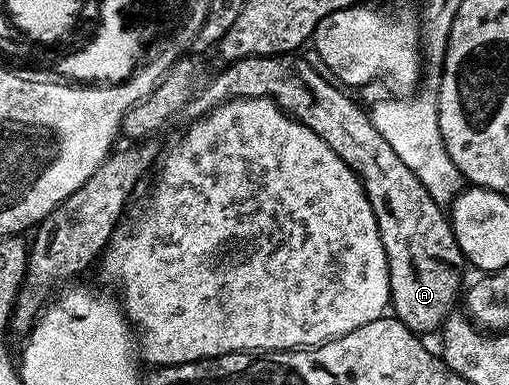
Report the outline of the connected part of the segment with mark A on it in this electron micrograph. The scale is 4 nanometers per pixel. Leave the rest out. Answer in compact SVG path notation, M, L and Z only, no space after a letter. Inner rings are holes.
M290 53L234 59L218 75L211 76L205 88L190 103L189 90L197 83L197 67L189 57L182 57L169 68L155 89L147 93L147 97L127 109L120 134L124 138L126 135L129 141L148 140L160 127L167 126L169 118L185 106L186 113L193 115L189 117L200 117L234 97L273 100L286 115L319 133L319 137L331 145L333 152L356 171L375 213L377 228L381 230L383 249L389 262L392 314L416 335L428 336L428 331L436 327L438 330L449 318L463 291L461 266L466 266L467 260L453 235L450 216L441 212L444 211L442 204L435 202L423 181L419 181L403 161L399 161L399 153L387 145L371 115L369 120L368 113L351 96L344 95L349 93L324 74L321 76L299 56Z

